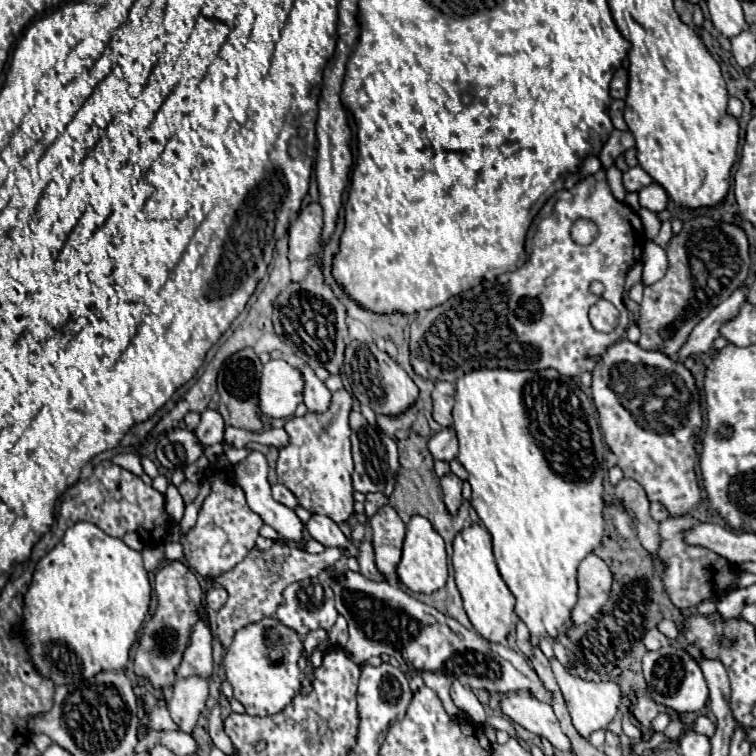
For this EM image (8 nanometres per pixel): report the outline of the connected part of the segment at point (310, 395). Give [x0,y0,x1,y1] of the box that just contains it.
[300,366,330,414]

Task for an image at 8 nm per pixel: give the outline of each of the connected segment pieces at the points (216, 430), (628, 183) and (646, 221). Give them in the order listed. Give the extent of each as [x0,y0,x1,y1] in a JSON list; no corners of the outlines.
[[194,410,224,446],[624,166,654,192],[638,208,660,240]]

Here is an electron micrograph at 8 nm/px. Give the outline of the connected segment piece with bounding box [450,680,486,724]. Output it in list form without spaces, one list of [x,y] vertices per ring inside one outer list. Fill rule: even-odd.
[[[454,680],[452,688],[450,688],[450,696],[462,712],[466,712],[468,716],[474,718],[474,722],[478,722],[478,724],[486,722],[486,712],[470,688],[464,688],[458,680]]]

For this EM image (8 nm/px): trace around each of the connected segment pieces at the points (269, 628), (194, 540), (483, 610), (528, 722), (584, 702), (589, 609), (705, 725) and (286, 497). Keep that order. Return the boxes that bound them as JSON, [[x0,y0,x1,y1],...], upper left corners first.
[[224,618,306,718],[180,472,262,578],[452,524,514,642],[500,692,572,752],[552,660,622,738],[572,554,612,624],[692,716,716,738],[272,484,298,508]]

